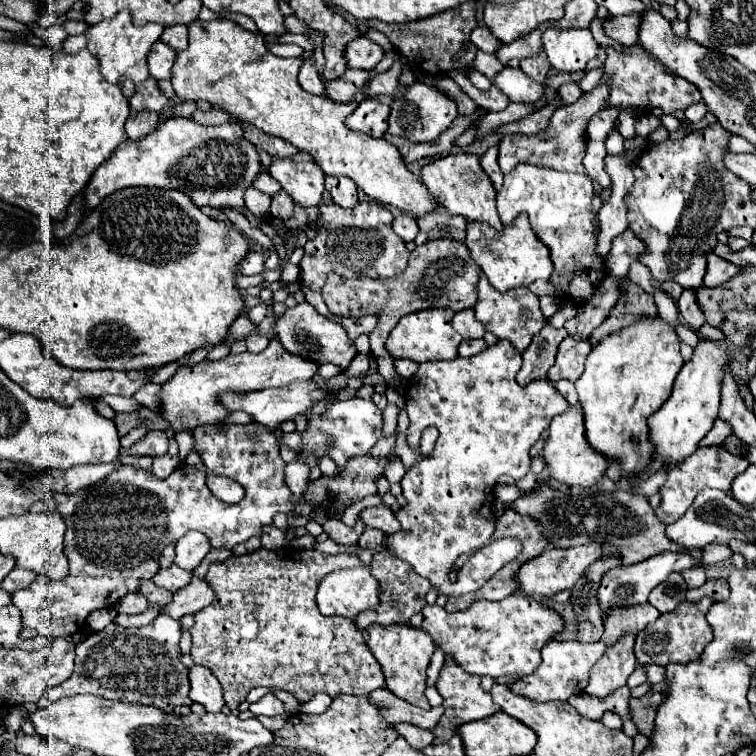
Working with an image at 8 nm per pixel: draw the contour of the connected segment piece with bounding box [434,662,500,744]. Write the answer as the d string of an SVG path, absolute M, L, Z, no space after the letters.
M446 662L444 668L440 670L440 678L438 678L438 682L436 682L436 688L438 688L438 692L440 692L442 698L444 698L444 708L446 708L446 712L444 712L438 728L434 728L434 734L436 734L434 744L444 744L444 742L448 742L448 740L456 734L458 726L462 726L462 724L466 724L466 722L482 720L482 718L488 718L488 716L500 712L500 706L496 706L496 704L492 702L492 696L482 690L480 678L464 672L460 666L456 666L456 664L452 664L452 662Z

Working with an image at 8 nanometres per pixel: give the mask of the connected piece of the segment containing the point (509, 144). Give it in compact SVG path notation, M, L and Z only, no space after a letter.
M600 78L598 86L592 92L586 92L578 102L574 102L570 106L560 106L552 114L548 128L542 130L540 134L504 136L498 144L498 150L500 150L498 164L500 164L502 174L512 172L514 166L520 162L536 164L536 166L544 166L544 168L552 168L552 170L560 170L560 172L585 173L582 158L586 154L586 124L598 110L604 108L604 98L608 98L608 82L604 82L604 78Z

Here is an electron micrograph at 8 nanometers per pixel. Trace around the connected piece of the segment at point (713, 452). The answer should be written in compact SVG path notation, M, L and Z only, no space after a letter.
M706 446L700 448L696 454L692 454L690 458L686 458L680 466L672 468L668 472L668 478L664 482L664 486L660 488L662 494L662 504L656 508L656 516L664 522L664 524L672 524L676 520L680 520L684 516L684 512L688 510L688 506L692 506L692 500L696 498L696 494L704 488L720 488L724 492L730 492L730 486L734 482L734 478L748 468L748 460L746 458L734 458L730 456L724 448L720 446Z

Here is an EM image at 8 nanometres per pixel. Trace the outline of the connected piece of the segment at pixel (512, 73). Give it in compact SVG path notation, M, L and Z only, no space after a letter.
M504 68L500 74L496 74L494 84L510 98L510 102L518 104L534 104L544 96L544 88L538 82L532 82L520 68Z

